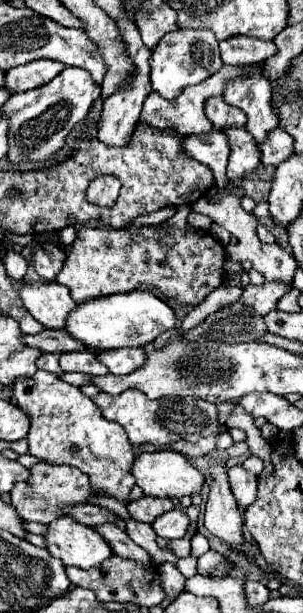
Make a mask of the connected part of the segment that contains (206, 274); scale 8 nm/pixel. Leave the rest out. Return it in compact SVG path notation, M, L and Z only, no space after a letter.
M179 207L167 223L157 227L81 227L75 235L65 267L57 275L57 283L67 285L77 303L155 287L167 299L181 305L199 305L213 289L223 285L225 249L209 233L187 223L189 211L189 207Z

